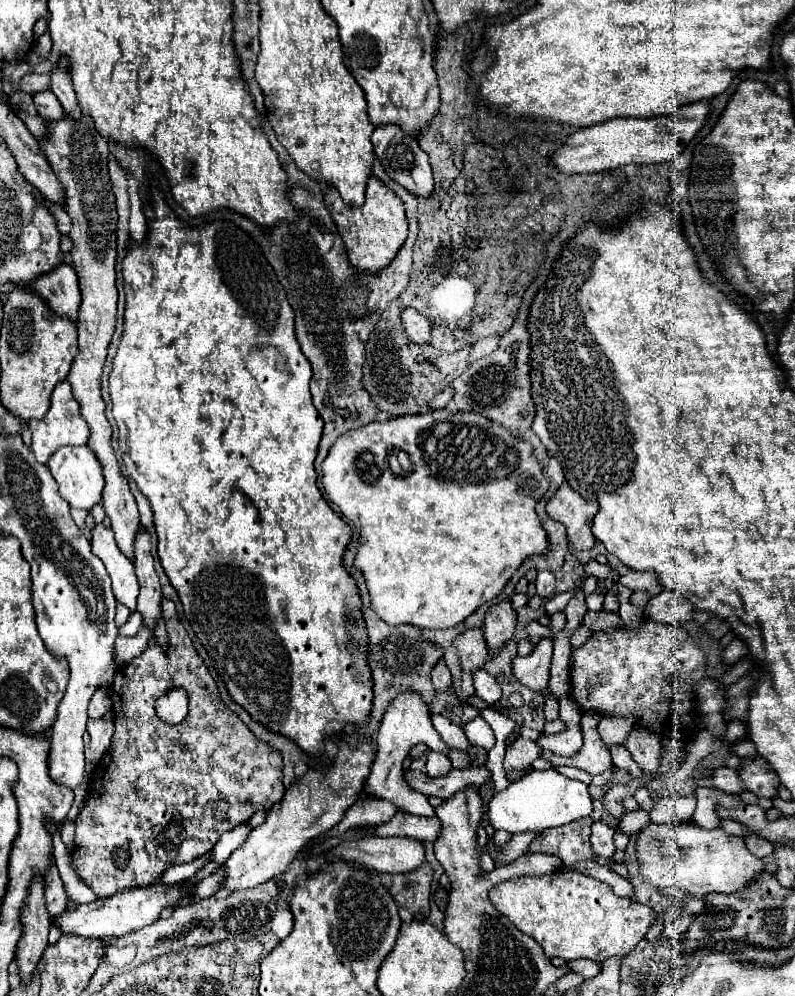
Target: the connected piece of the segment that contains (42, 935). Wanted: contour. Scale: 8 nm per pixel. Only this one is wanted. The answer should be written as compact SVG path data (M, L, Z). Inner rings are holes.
M35 878L31 886L31 894L27 896L21 922L23 922L23 938L17 946L17 962L19 962L21 978L29 980L47 946L47 934L51 928L51 918L43 898L41 878Z

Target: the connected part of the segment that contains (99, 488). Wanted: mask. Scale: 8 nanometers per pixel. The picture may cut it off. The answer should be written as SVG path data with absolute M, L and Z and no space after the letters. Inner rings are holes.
M59 448L47 462L55 482L59 484L59 496L69 502L71 508L89 510L101 502L105 486L99 460L81 448Z

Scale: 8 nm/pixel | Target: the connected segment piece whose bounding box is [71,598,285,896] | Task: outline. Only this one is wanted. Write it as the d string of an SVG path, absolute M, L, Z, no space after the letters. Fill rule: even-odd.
M163 598L161 600L161 618L165 622L165 628L169 628L169 640L173 640L173 644L167 646L167 650L163 650L159 646L159 642L155 642L155 638L149 640L149 646L143 654L139 654L137 658L133 658L127 666L123 666L125 670L119 670L111 682L111 700L113 700L113 714L115 714L115 734L111 738L111 746L107 750L107 754L101 758L101 762L95 766L91 778L89 778L89 796L85 800L83 810L79 812L77 820L75 820L75 850L73 850L73 868L77 872L77 876L97 894L97 896L111 896L115 892L121 892L123 888L129 886L143 886L143 884L151 884L157 878L161 878L163 870L173 866L173 864L183 864L183 862L193 862L195 858L207 854L219 840L219 836L243 822L247 822L255 812L259 810L267 810L271 804L277 802L279 796L283 796L285 786L281 782L283 778L283 758L281 752L271 748L267 742L259 740L249 728L247 724L221 700L219 696L219 688L217 682L213 680L209 668L205 666L205 662L201 660L201 656L197 654L189 634L185 632L183 624L179 622L177 616L177 608L173 604L173 600ZM175 688L183 688L187 692L189 698L189 714L183 722L179 724L167 724L161 722L157 712L155 712L155 702L169 690Z

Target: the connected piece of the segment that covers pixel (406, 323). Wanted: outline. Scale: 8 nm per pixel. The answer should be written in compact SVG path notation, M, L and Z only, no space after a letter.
M403 308L401 310L401 326L403 326L405 334L413 342L417 342L417 344L425 344L427 342L427 338L429 338L429 322L417 310Z

